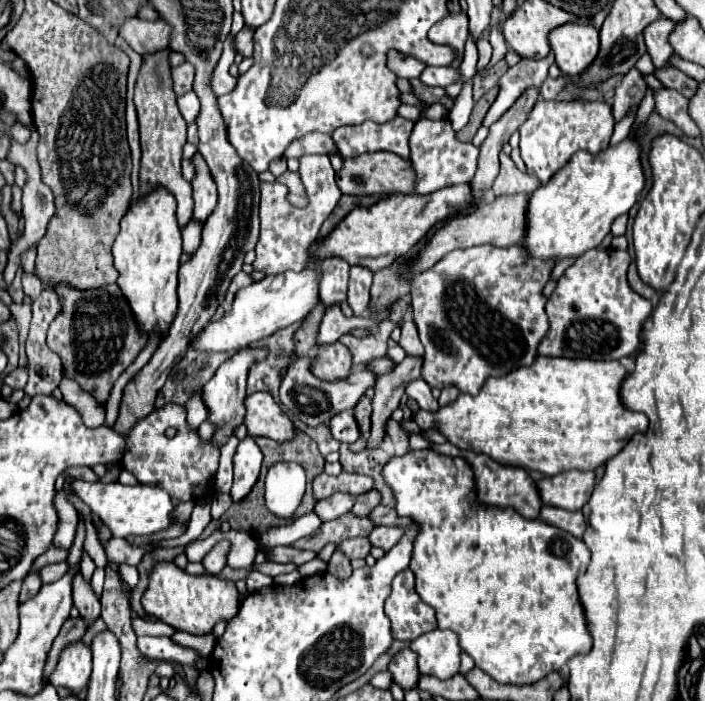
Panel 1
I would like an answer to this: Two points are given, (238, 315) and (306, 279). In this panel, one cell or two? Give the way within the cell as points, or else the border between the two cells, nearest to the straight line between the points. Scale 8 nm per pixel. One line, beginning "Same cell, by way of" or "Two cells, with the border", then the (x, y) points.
Same cell, by way of (270, 297)

